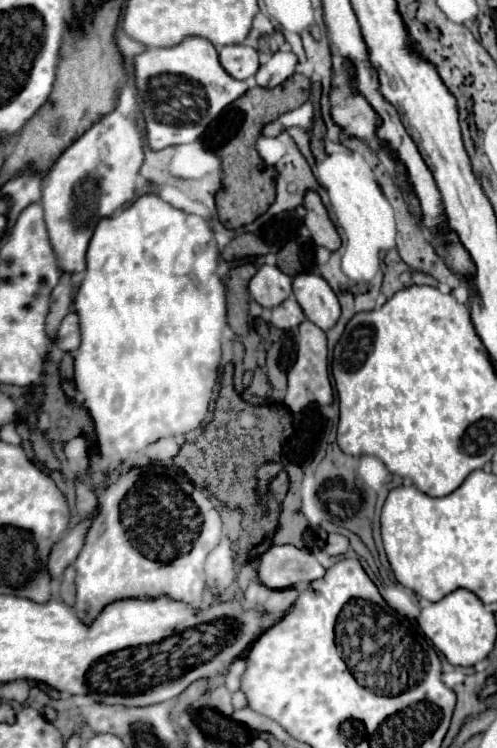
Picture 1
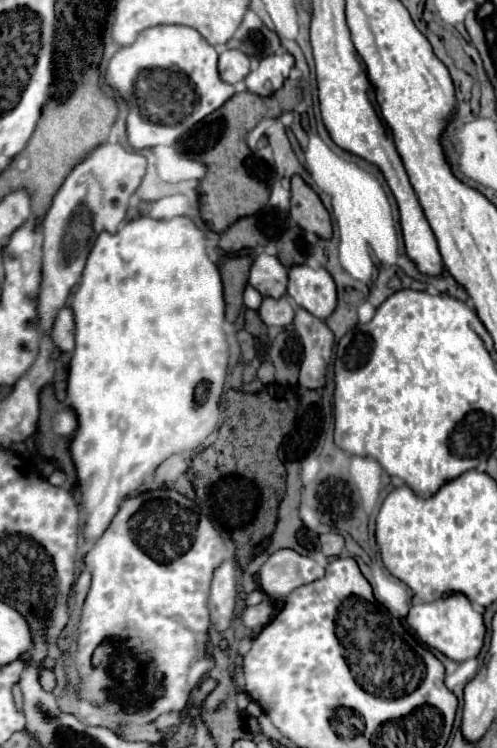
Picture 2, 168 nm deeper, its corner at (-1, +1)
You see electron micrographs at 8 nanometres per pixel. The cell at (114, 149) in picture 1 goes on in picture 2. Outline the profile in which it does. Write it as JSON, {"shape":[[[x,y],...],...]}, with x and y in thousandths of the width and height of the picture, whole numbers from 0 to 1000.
{"shape":[[[205,191],[189,197],[129,239],[89,287],[89,349],[85,349],[85,389],[76,394],[80,440],[101,445],[113,416],[129,408],[141,386],[157,378],[173,344],[205,309],[233,311],[249,295],[262,261],[278,253],[294,231],[294,213],[270,207],[241,191]]]}

